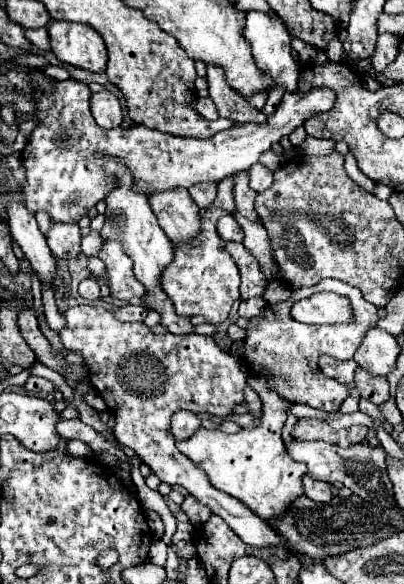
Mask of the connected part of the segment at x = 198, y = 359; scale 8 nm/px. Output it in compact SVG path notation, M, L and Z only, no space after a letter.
M73 306L65 312L65 320L67 328L59 332L63 346L83 354L93 388L117 418L115 438L129 446L161 482L171 486L179 484L199 502L207 504L233 528L237 536L241 536L245 544L261 548L285 546L287 550L293 550L241 500L213 488L205 472L193 466L193 462L177 450L175 438L169 432L171 416L177 410L211 416L231 414L233 406L245 400L243 390L247 386L247 368L229 352L223 352L211 336L153 334L143 322L119 322L101 306Z

